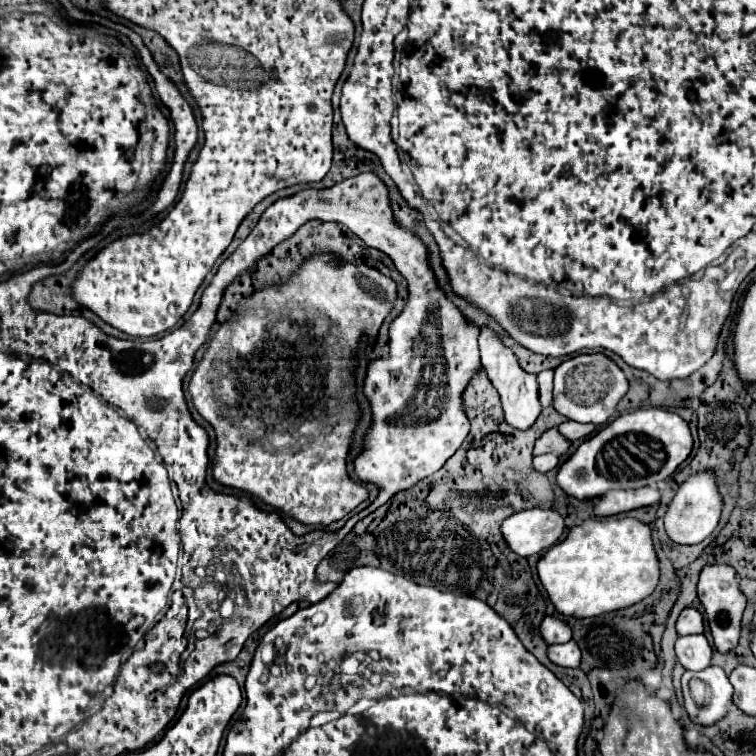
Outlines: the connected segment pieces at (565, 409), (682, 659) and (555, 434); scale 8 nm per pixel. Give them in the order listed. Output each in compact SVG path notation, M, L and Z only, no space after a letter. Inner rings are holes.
M603 353L593 355L575 355L563 361L555 369L553 379L553 407L563 417L577 421L577 423L593 423L597 427L605 425L609 417L615 413L617 403L627 393L629 383L623 371Z
M705 635L677 637L675 653L679 663L689 671L701 671L711 665L711 645Z
M557 427L553 429L547 429L537 441L535 441L535 447L533 447L533 455L541 455L541 453L555 453L555 455L563 455L567 449L569 449L569 441L565 441Z

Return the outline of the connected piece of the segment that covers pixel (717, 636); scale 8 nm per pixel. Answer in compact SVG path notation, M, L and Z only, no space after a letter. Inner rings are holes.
M705 565L701 569L699 583L697 583L697 597L705 609L717 651L721 651L721 653L731 651L739 641L741 617L743 617L743 609L747 605L745 595L739 591L739 585L735 583L735 569L729 565Z

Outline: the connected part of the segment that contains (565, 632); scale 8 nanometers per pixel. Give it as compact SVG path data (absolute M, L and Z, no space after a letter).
M545 617L541 621L539 633L541 633L541 639L547 645L557 645L557 643L571 641L571 629L569 629L569 625L563 619L559 619L559 617Z

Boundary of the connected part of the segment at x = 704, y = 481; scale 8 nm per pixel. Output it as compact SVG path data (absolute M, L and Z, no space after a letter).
M697 473L689 477L673 497L665 513L665 531L667 537L677 545L697 545L715 531L719 517L721 517L721 497L713 473Z

